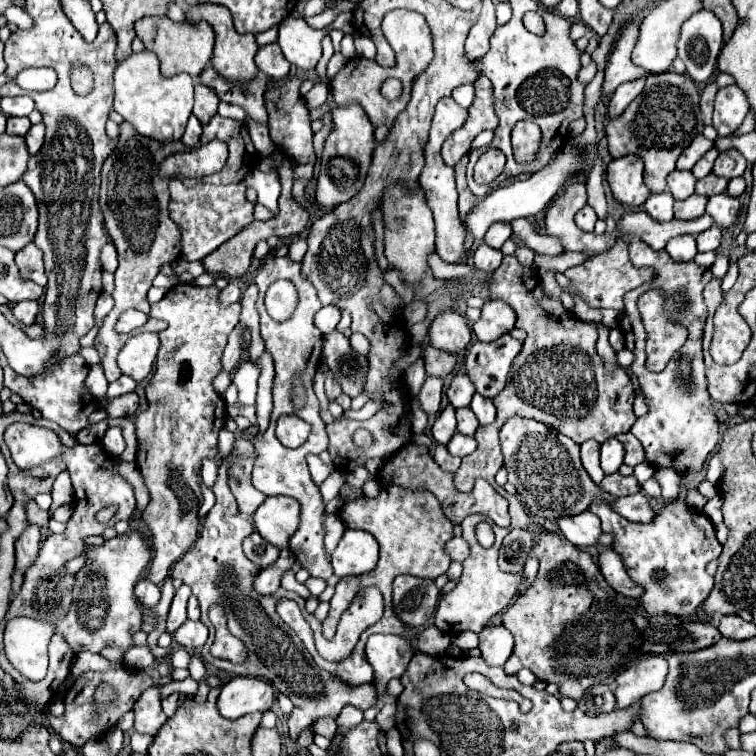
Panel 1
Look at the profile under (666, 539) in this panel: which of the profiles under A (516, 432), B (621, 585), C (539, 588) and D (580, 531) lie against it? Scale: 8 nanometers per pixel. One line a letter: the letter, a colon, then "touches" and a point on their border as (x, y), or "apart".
A: touches (620, 514)
B: touches (628, 572)
C: touches (659, 614)
D: touches (599, 518)

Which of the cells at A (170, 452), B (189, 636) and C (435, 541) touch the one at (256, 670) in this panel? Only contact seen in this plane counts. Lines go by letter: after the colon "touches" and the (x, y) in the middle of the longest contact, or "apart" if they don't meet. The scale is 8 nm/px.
A: touches (188, 550)
B: touches (207, 632)
C: touches (350, 684)

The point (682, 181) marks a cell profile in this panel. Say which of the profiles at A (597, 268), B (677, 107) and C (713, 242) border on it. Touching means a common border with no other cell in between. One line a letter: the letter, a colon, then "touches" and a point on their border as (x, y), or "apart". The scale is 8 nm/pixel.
A: apart
B: touches (666, 178)
C: apart

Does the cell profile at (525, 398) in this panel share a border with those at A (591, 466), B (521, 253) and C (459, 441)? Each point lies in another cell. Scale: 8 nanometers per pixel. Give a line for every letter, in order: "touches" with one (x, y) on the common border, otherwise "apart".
A: touches (591, 439)
B: touches (520, 263)
C: touches (474, 450)

